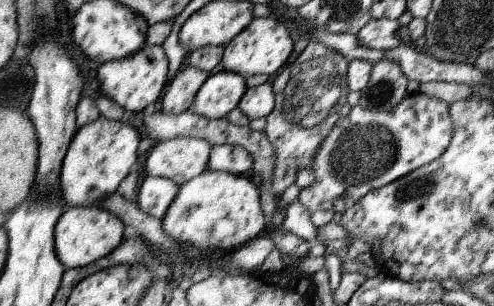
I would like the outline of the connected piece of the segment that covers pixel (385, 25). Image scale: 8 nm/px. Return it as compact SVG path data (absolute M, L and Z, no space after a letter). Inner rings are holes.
M370 19L358 32L358 44L372 50L390 50L402 44L398 20Z

